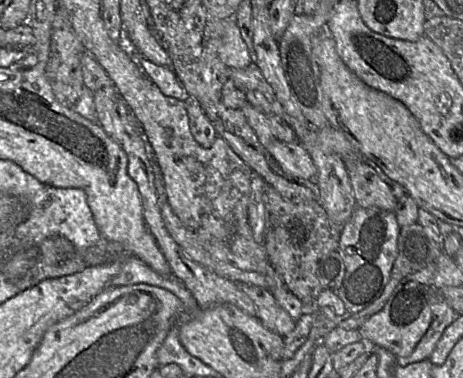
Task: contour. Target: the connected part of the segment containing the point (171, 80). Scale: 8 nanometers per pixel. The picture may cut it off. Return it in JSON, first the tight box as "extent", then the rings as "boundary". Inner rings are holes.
{"extent":[117,33,190,101],"boundary":[[[124,33],[117,44],[138,64],[142,72],[159,88],[163,95],[182,101],[190,97],[170,68],[157,65],[134,53],[133,45]]]}

